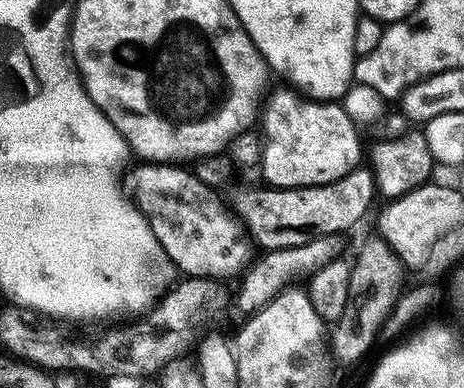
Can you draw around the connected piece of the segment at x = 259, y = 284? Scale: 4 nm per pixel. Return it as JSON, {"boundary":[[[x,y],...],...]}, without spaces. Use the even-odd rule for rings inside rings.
{"boundary":[[[323,236],[314,238],[302,246],[290,246],[282,250],[267,250],[263,253],[264,257],[253,259],[250,267],[243,273],[240,284],[240,294],[238,300],[240,308],[245,314],[252,314],[264,307],[264,305],[275,299],[284,289],[291,289],[297,282],[310,278],[322,266],[330,262],[341,259],[344,248],[343,239],[340,236]]]}

